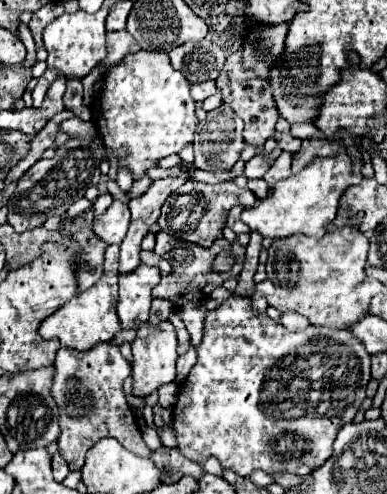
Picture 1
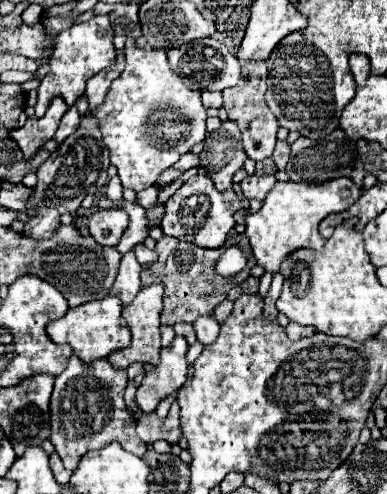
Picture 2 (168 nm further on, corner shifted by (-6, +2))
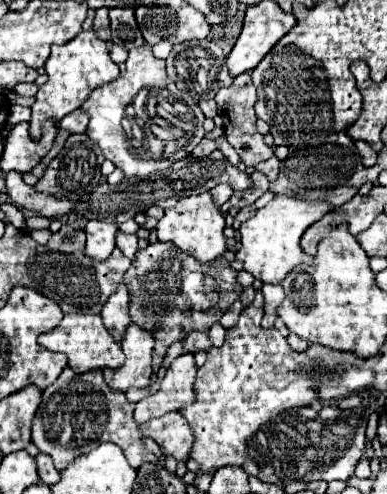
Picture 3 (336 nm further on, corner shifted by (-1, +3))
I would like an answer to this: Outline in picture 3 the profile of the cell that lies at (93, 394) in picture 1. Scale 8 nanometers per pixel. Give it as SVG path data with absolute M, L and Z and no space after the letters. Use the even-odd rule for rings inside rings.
M65 367L57 381L43 391L43 399L33 421L31 437L31 441L41 453L51 455L59 471L65 469L75 457L93 451L103 441L119 445L129 465L139 469L143 461L157 461L153 453L143 449L141 439L143 435L133 419L133 405L125 399L125 395L117 389L111 389L99 369L75 373L71 367Z

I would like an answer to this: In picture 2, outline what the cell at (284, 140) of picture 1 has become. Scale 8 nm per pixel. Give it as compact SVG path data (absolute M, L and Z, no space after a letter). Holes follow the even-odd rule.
M278 142L276 150L272 154L272 160L274 160L274 164L276 164L278 170L284 170L284 166L288 162L288 156L290 156L290 146L286 142Z

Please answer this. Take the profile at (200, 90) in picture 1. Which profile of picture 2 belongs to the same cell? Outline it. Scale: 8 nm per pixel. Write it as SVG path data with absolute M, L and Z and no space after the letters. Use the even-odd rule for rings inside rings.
M202 92L202 104L206 108L222 108L222 94L220 92Z

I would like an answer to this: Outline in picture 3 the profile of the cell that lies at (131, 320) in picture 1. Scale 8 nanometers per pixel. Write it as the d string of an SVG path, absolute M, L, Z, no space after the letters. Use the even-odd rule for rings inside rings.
M131 321L123 335L121 347L125 353L125 363L119 369L103 369L107 385L119 391L127 391L129 387L149 387L149 377L153 373L153 333Z

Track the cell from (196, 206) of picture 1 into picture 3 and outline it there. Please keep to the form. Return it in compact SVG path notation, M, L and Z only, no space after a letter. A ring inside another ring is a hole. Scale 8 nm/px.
M199 193L195 197L181 199L175 207L165 211L165 215L159 219L159 225L157 225L157 237L159 241L175 243L181 251L207 263L207 261L217 259L225 251L223 229L225 229L225 217L213 203L211 193Z

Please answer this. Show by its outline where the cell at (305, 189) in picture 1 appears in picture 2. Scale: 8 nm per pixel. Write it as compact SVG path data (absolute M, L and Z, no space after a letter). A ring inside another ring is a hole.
M336 178L324 184L306 184L306 182L276 182L268 192L262 208L246 216L246 238L252 246L256 262L270 274L280 272L284 258L300 248L320 250L324 238L318 234L318 224L334 212L348 210L360 196L360 190L350 178Z

